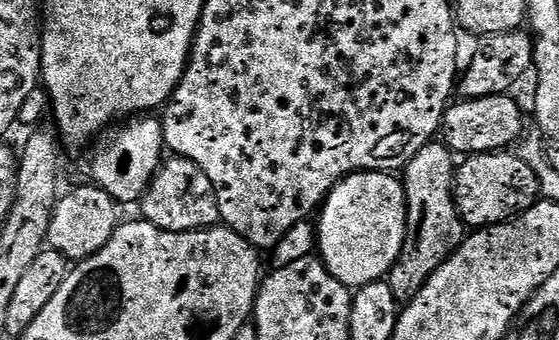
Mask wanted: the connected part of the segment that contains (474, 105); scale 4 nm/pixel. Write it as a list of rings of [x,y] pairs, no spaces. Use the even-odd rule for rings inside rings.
[[[512,95],[488,96],[487,98],[464,98],[450,103],[445,110],[443,140],[454,153],[466,157],[478,156],[484,152],[503,152],[512,149],[522,139],[526,131],[525,116]],[[514,143],[514,144],[513,144]],[[513,144],[513,145],[512,145]]]

